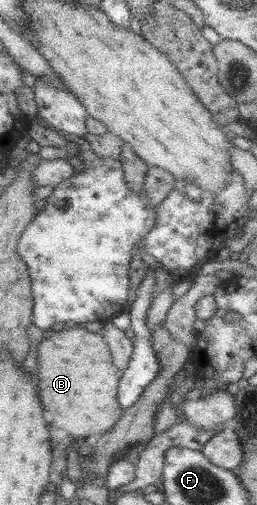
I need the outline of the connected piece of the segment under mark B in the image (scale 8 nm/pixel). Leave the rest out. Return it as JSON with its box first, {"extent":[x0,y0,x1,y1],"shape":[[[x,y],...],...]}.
{"extent":[35,325,124,440],"shape":[[[65,325],[59,330],[53,330],[53,334],[37,346],[37,356],[39,362],[36,362],[38,367],[35,373],[38,396],[50,425],[63,429],[71,438],[83,436],[93,440],[101,433],[109,432],[123,416],[124,410],[117,402],[122,371],[113,364],[110,348],[101,335],[85,329],[82,325]]]}

